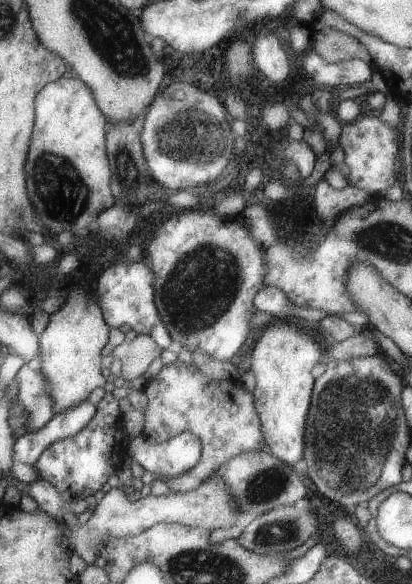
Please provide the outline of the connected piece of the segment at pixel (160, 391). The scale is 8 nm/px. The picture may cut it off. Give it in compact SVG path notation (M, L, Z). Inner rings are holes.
M183 362L166 364L158 372L157 378L145 384L143 393L148 400L145 411L145 428L142 436L150 444L162 444L182 431L192 432L202 444L200 462L195 468L176 478L156 478L164 481L170 491L188 492L202 486L204 480L218 474L227 462L242 452L262 452L266 442L260 428L260 416L254 408L254 392L246 389L240 380L224 378L215 380ZM212 440L224 440L220 448L212 446Z

